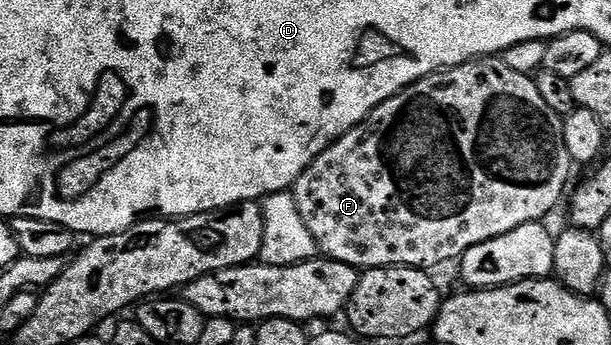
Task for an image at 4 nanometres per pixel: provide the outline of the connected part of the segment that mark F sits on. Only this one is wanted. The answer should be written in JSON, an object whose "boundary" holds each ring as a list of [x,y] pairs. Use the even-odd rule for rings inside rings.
{"boundary":[[[489,55],[441,69],[439,73],[415,81],[410,87],[383,101],[361,125],[333,141],[329,149],[322,151],[322,155],[318,155],[314,163],[302,171],[296,180],[294,192],[302,219],[306,219],[306,227],[310,227],[310,235],[314,235],[316,240],[317,250],[327,260],[352,265],[357,271],[391,265],[409,265],[432,271],[435,265],[455,262],[463,253],[470,251],[470,247],[486,243],[498,235],[506,235],[506,231],[514,231],[514,227],[522,227],[531,221],[543,222],[544,216],[563,199],[572,169],[574,162],[570,159],[570,151],[566,151],[564,117],[556,114],[542,99],[535,80],[529,74],[513,71],[499,56]]]}

